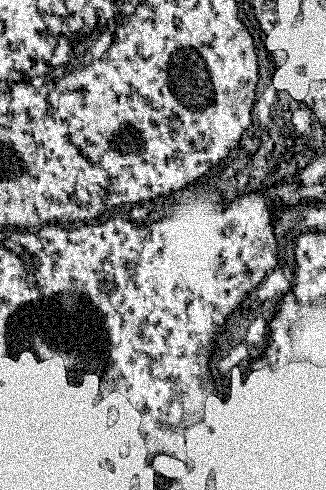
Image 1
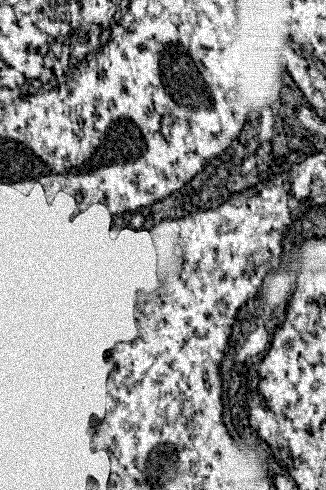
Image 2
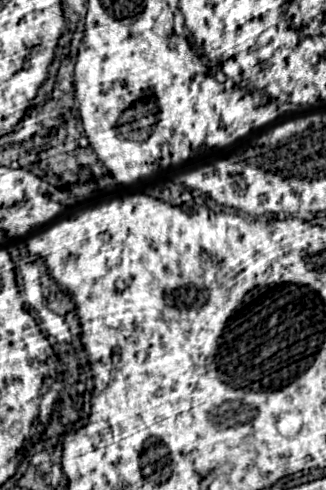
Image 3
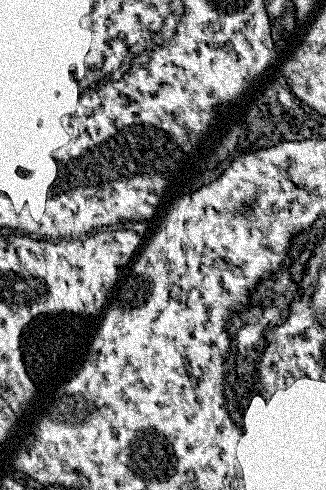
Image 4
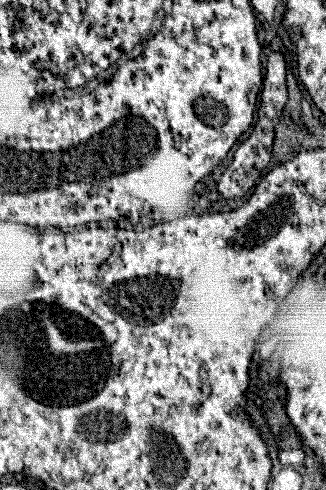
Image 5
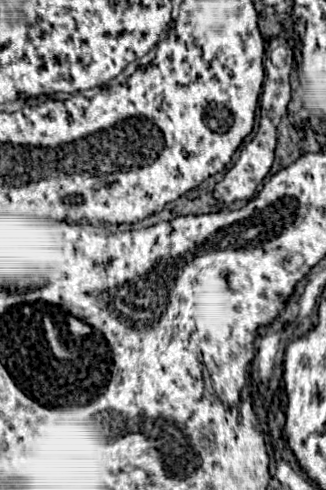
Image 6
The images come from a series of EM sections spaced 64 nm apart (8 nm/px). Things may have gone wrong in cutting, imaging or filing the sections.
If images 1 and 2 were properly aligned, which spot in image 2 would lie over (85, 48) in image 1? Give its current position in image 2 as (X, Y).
(84, 45)

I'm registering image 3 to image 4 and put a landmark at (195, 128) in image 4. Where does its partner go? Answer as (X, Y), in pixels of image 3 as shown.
(170, 138)

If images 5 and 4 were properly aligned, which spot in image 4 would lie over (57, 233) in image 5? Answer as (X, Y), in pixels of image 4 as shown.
(69, 240)

